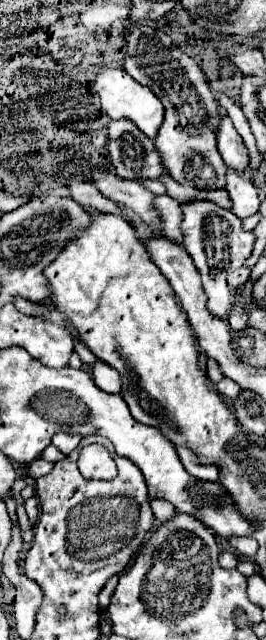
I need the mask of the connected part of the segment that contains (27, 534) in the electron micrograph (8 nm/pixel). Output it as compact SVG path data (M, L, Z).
M24 504L17 506L16 513L18 516L18 522L21 527L23 542L25 545L32 545L34 540L34 532L26 514Z

